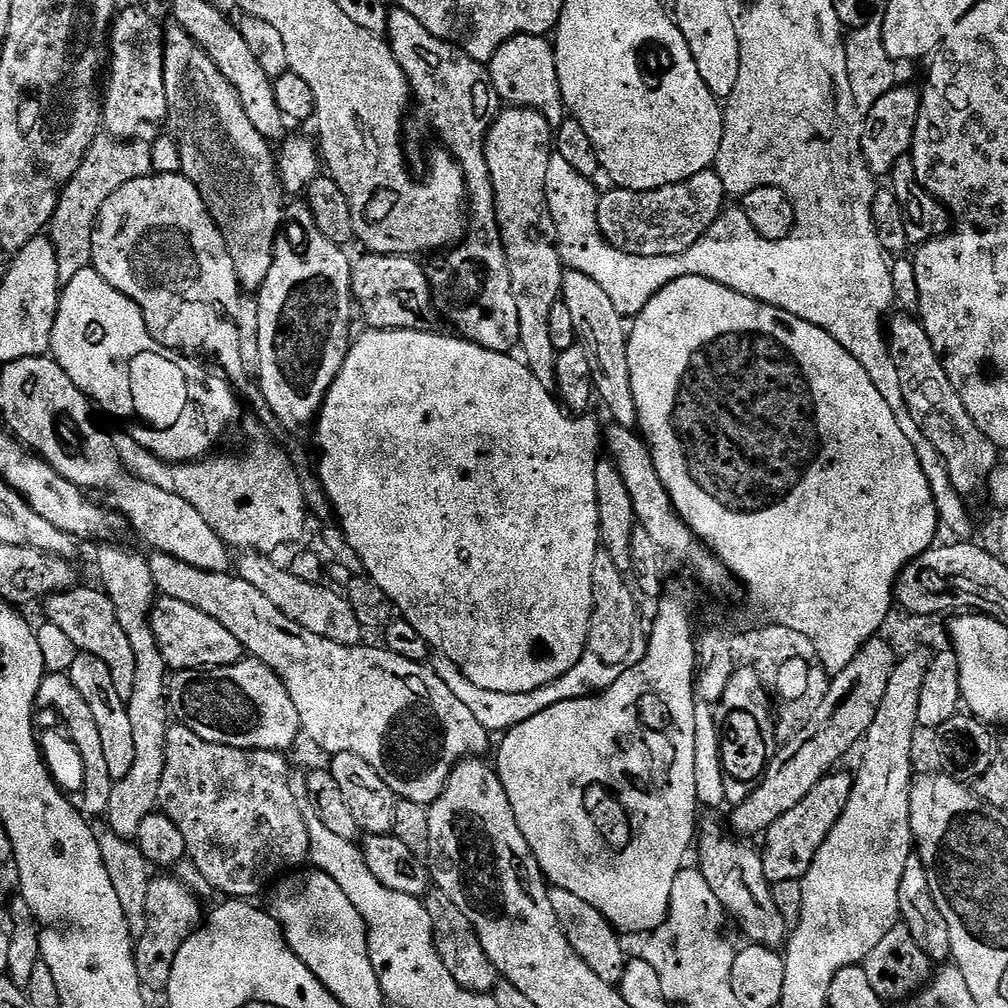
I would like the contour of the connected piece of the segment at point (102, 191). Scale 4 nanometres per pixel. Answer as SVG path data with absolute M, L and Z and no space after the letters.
M115 138L97 139L88 152L87 159L76 171L76 177L61 193L50 225L50 239L59 256L61 281L67 282L74 278L74 274L78 274L78 270L91 265L92 237L96 235L96 222L106 198L126 186L126 182L153 175L151 143L136 143L140 142L121 142Z

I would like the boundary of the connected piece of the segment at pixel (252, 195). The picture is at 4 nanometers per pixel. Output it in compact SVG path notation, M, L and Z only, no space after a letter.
M172 26L172 29L167 29L166 43L165 43L165 84L166 84L166 98L169 100L169 110L167 119L172 122L171 131L174 133L175 140L180 145L181 152L181 168L180 172L190 182L196 184L196 189L202 194L204 201L208 206L208 212L212 215L212 220L215 221L220 228L221 234L224 236L228 249L230 250L230 258L234 262L234 270L236 277L240 280L241 289L248 294L259 293L266 282L266 276L270 272L272 260L275 258L278 251L278 239L276 235L280 236L282 229L286 224L285 209L286 209L286 193L284 191L284 184L280 180L278 171L278 156L271 148L269 137L263 136L254 128L254 122L250 122L250 118L246 114L246 110L242 106L239 94L234 90L234 86L222 74L222 70L218 70L218 66L210 58L210 54L206 54L206 50L200 47L199 42L192 37L185 28L179 26Z

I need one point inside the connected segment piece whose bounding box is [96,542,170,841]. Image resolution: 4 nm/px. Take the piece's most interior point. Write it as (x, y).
(129, 582)

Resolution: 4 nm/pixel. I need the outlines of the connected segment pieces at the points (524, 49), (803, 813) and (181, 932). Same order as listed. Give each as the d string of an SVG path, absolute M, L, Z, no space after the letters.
M515 36L510 38L502 46L498 46L494 58L488 61L486 67L492 75L494 90L505 105L514 108L533 108L535 112L540 112L550 122L560 122L565 119L566 105L564 95L560 93L556 50L551 39L542 36Z
M836 770L823 776L818 786L814 786L814 790L810 790L810 794L806 794L806 798L802 798L802 802L794 806L794 810L782 814L782 818L778 818L778 822L774 822L774 826L768 828L763 837L765 840L762 855L765 873L773 885L791 880L803 881L818 850L826 842L838 818L846 810L846 802L852 793L853 777L849 773L847 776L846 773L840 771Z
M172 878L153 879L146 898L146 934L135 945L136 965L140 983L145 989L163 993L172 974L174 960L181 945L188 938L191 928L198 922L200 904L195 891L183 881Z

